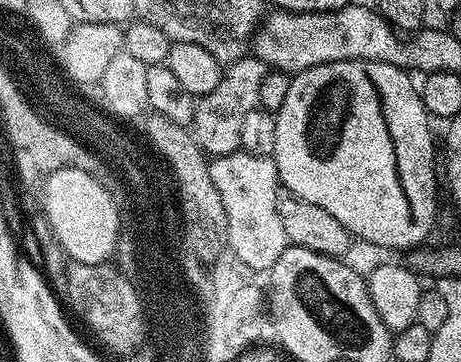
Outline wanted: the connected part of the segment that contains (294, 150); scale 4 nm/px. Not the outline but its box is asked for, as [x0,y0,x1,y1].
[272,59,438,253]

